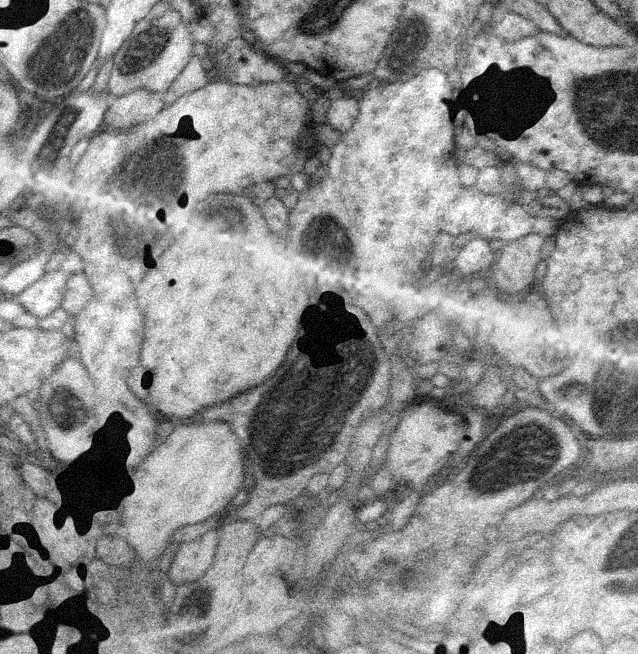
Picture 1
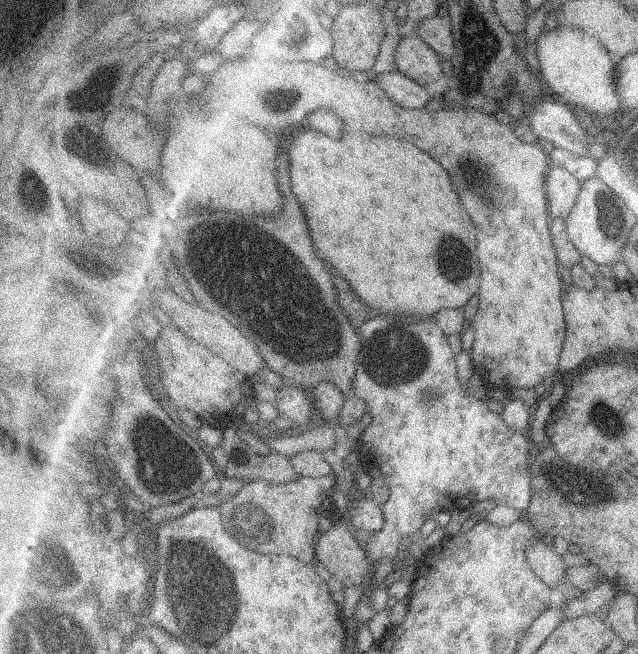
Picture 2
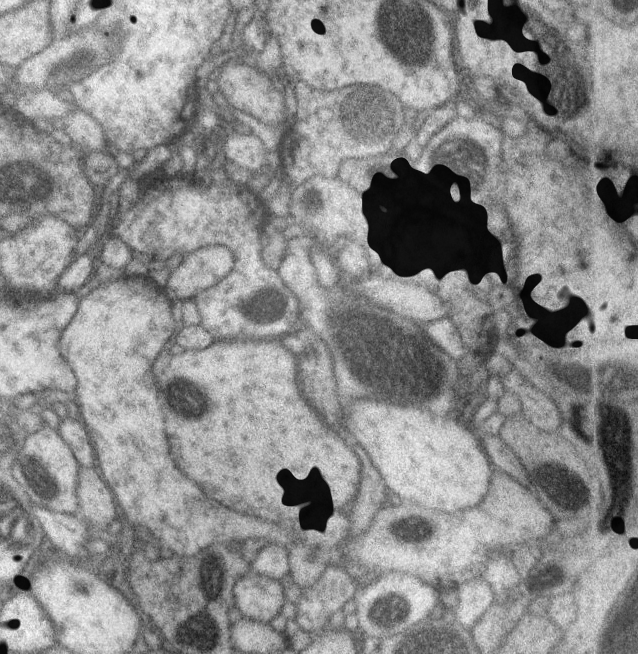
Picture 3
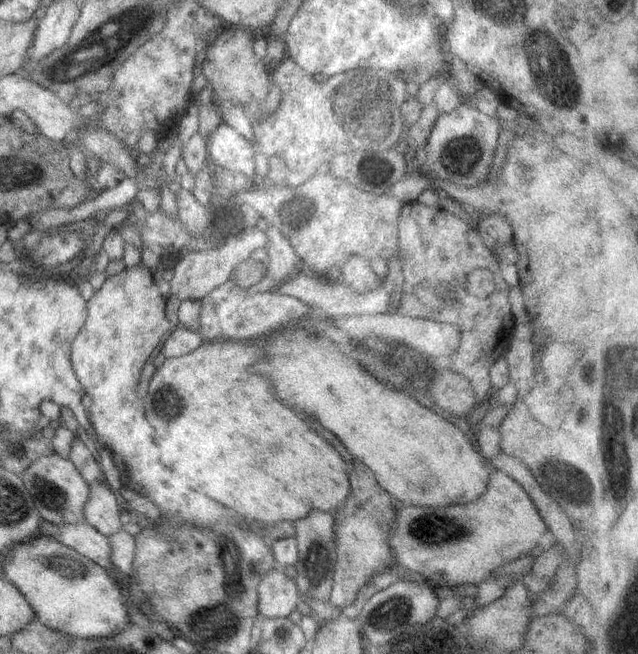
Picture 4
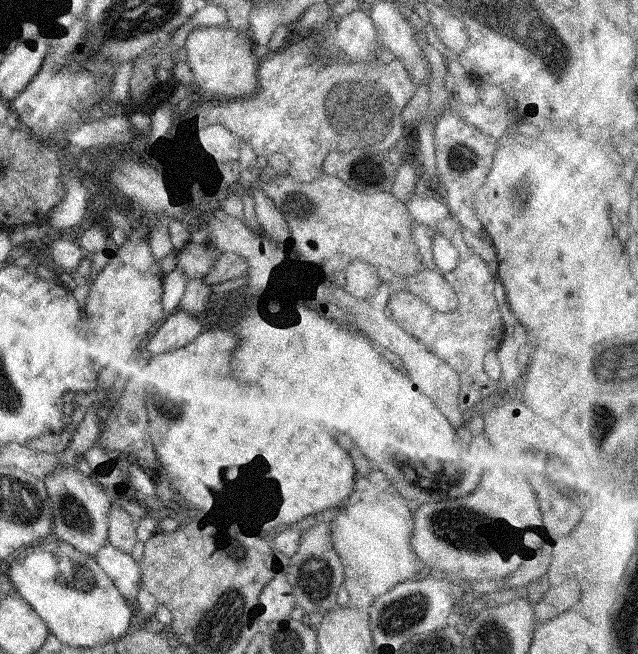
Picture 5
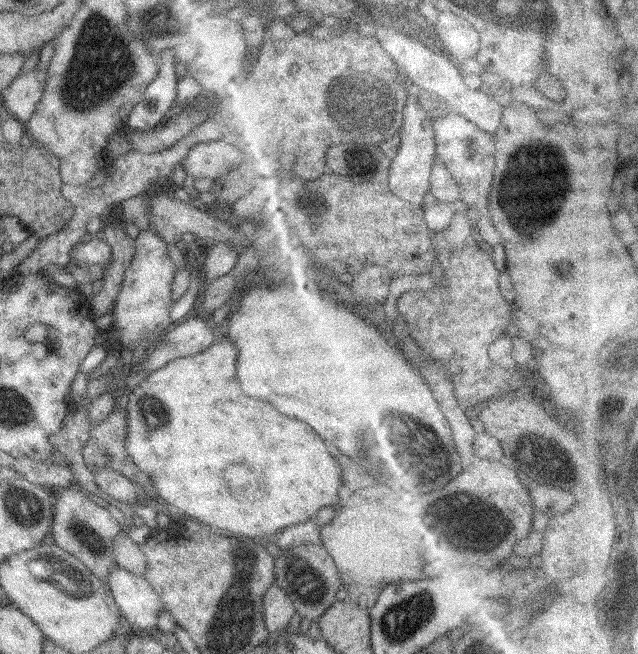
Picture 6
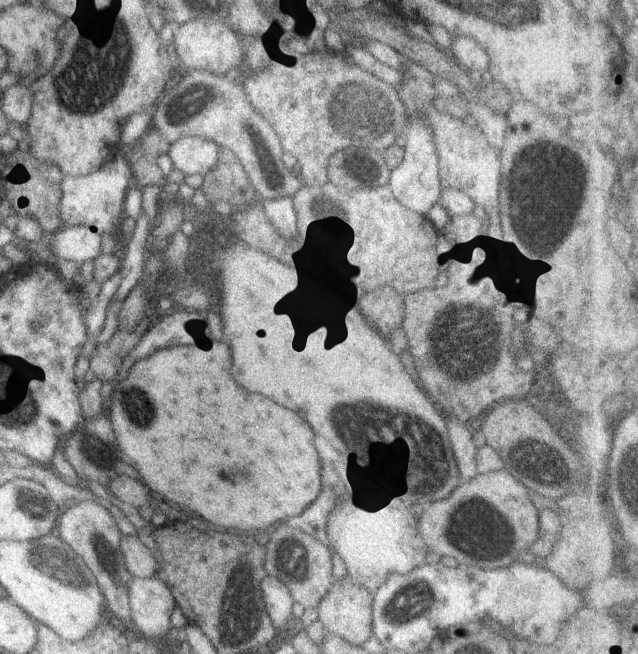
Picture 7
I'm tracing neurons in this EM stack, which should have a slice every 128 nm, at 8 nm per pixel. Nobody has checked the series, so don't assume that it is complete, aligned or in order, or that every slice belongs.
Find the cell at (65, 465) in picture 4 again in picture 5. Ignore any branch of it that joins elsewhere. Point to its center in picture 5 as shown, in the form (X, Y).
(81, 506)

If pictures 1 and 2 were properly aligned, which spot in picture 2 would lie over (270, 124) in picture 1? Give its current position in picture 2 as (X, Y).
(519, 335)

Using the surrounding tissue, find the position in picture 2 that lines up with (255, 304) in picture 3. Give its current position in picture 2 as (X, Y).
(391, 354)

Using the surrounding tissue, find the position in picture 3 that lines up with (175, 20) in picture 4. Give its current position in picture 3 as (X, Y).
(177, 23)

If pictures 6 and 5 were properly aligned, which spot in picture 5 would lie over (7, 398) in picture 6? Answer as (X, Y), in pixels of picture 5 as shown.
(11, 392)

